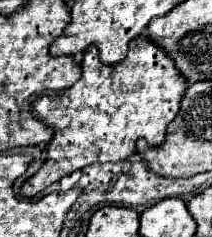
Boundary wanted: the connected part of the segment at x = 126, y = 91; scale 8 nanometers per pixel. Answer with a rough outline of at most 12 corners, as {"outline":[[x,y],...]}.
{"outline":[[146,35],[42,95],[56,135],[24,183],[34,197],[92,163],[158,147],[188,81]]}

